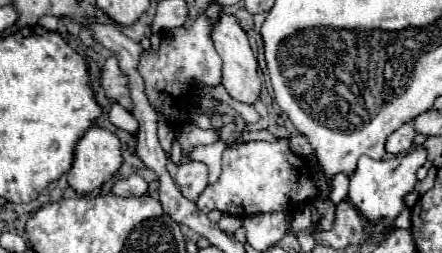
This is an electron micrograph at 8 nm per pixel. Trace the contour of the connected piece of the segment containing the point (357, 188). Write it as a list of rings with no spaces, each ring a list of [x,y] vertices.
[[[416,147],[408,153],[396,155],[396,157],[388,157],[388,159],[380,159],[374,161],[366,155],[362,155],[358,159],[358,167],[356,171],[350,175],[350,191],[348,191],[348,199],[354,207],[360,209],[360,213],[364,217],[368,217],[370,221],[392,221],[402,209],[404,209],[404,195],[408,191],[414,189],[416,185],[416,171],[426,163],[426,149],[424,147]]]

